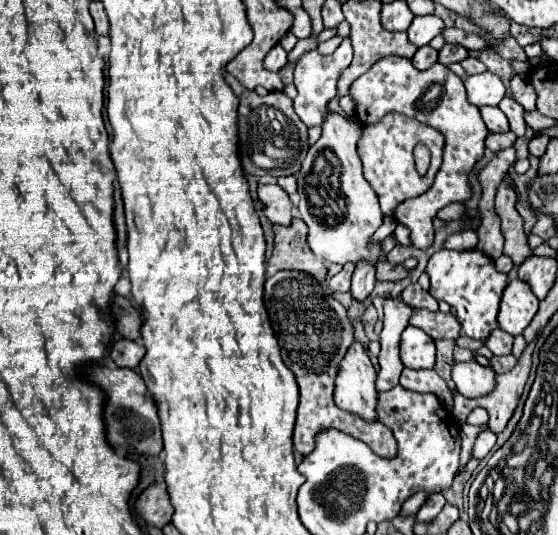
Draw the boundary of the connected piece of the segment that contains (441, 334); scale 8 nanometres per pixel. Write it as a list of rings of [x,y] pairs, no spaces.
[[[426,309],[416,311],[410,317],[410,325],[420,327],[424,333],[428,333],[432,339],[458,339],[460,335],[460,323],[452,313],[432,313]]]

